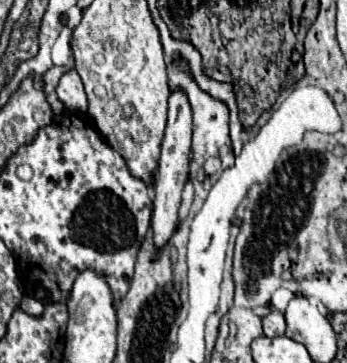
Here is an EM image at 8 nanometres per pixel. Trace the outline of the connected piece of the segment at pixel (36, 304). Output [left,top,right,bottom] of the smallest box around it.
[20,296,44,316]

